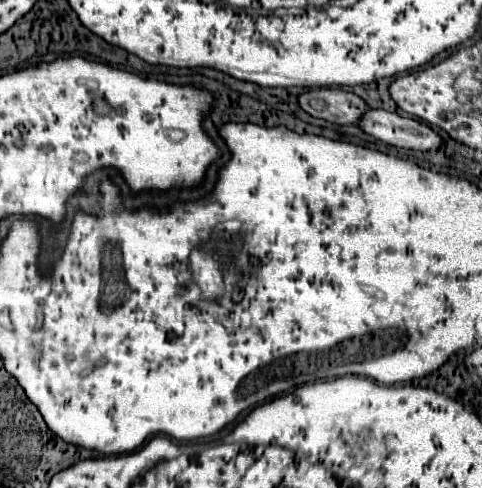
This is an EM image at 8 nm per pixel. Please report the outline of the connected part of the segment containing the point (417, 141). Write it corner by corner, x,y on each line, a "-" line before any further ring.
368,107
362,121
358,121
356,125
364,133
380,139
382,143
402,147
402,149
430,151
442,145
438,133
432,131
428,125
410,117
400,117
398,113
390,113
384,109

